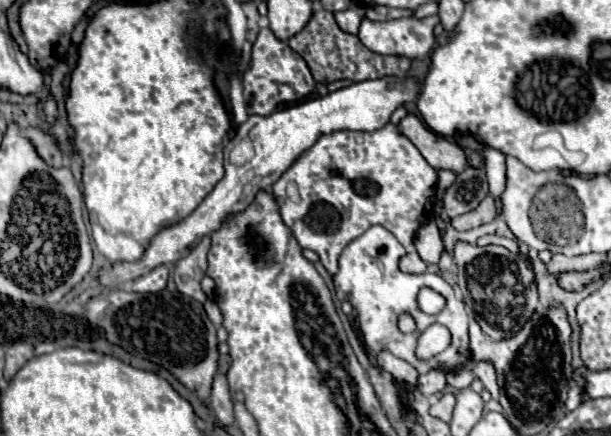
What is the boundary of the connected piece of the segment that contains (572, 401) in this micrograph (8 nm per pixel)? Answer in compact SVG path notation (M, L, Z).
M573 380L570 382L570 390L568 391L568 397L566 402L564 403L565 408L568 411L572 411L577 408L581 401L582 396L584 394L584 389L578 386Z

